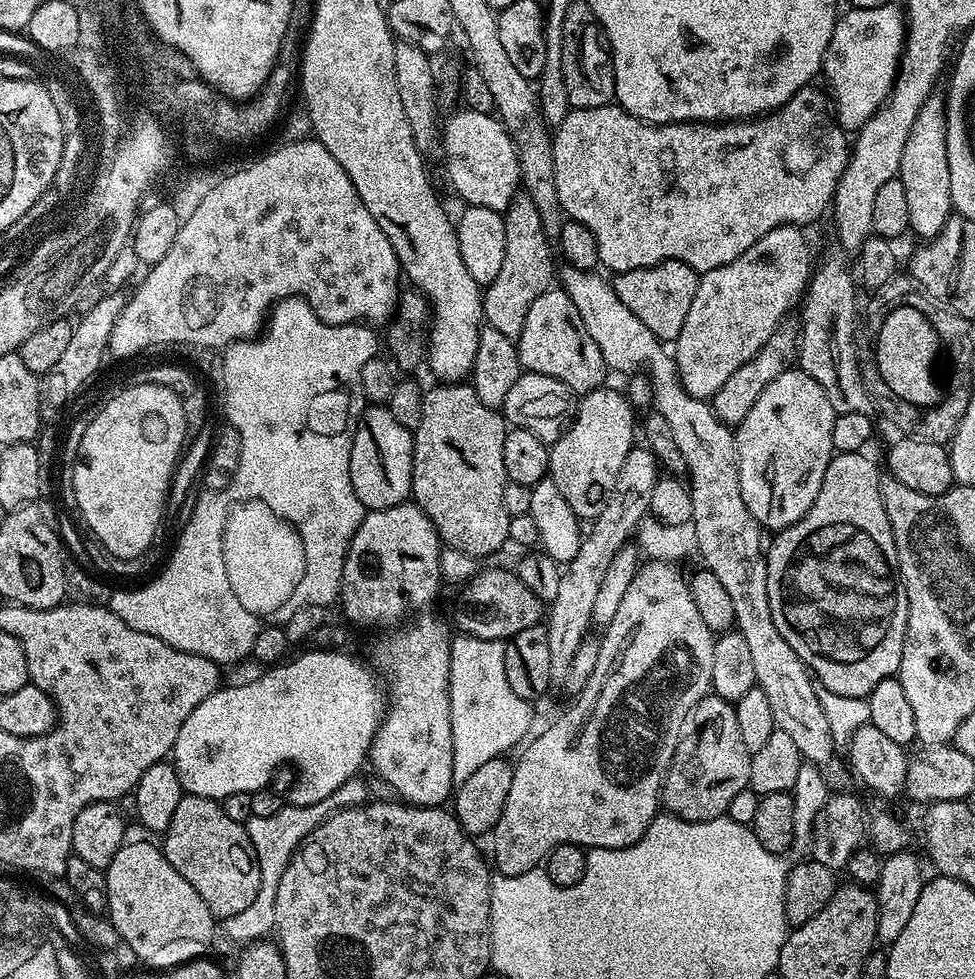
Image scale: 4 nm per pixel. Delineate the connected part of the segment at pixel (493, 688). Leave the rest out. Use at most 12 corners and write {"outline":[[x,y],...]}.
{"outline":[[452,640],[453,785],[533,731],[502,640]]}

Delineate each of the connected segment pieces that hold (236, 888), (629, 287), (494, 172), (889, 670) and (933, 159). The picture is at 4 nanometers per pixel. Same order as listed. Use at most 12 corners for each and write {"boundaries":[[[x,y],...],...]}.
{"boundaries":[[[181,795],[164,857],[217,921],[258,898],[245,825]],[[667,260],[619,273],[612,289],[674,342],[700,276]],[[459,110],[444,168],[468,206],[501,214],[521,187],[512,133]],[[836,452],[766,548],[778,634],[825,692],[899,673],[881,469]],[[943,95],[922,102],[902,149],[911,235],[954,212]]]}

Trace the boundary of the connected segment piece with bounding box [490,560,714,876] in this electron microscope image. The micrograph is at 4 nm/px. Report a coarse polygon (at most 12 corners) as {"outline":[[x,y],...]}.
{"outline":[[653,560],[523,745],[495,871],[637,844],[714,634]]}

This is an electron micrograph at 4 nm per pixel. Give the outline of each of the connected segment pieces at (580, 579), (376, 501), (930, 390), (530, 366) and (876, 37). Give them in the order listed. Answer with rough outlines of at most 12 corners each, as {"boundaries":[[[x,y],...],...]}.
{"boundaries":[[[632,447],[606,510],[561,567],[546,612],[550,674],[563,681],[593,625],[606,566],[649,515],[661,476]],[[387,406],[365,407],[350,482],[365,509],[412,490],[410,429]],[[905,304],[875,332],[876,368],[891,390],[925,409],[942,396],[942,347]],[[570,294],[534,298],[521,369],[577,394],[605,383],[602,350]],[[849,7],[822,76],[836,123],[859,130],[892,92],[906,17]]]}

